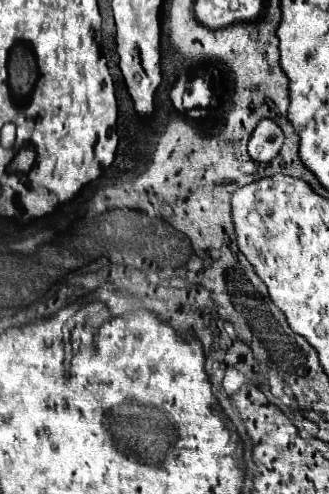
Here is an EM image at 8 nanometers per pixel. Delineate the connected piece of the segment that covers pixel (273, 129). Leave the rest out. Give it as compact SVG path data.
M262 118L248 142L248 154L260 164L274 160L284 144L284 132L272 118Z

